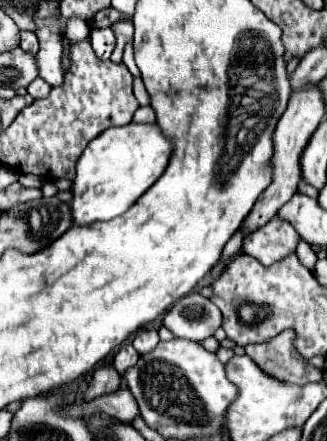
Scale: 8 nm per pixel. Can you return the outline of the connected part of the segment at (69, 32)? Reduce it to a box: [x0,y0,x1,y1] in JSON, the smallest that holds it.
[66,17,90,41]

